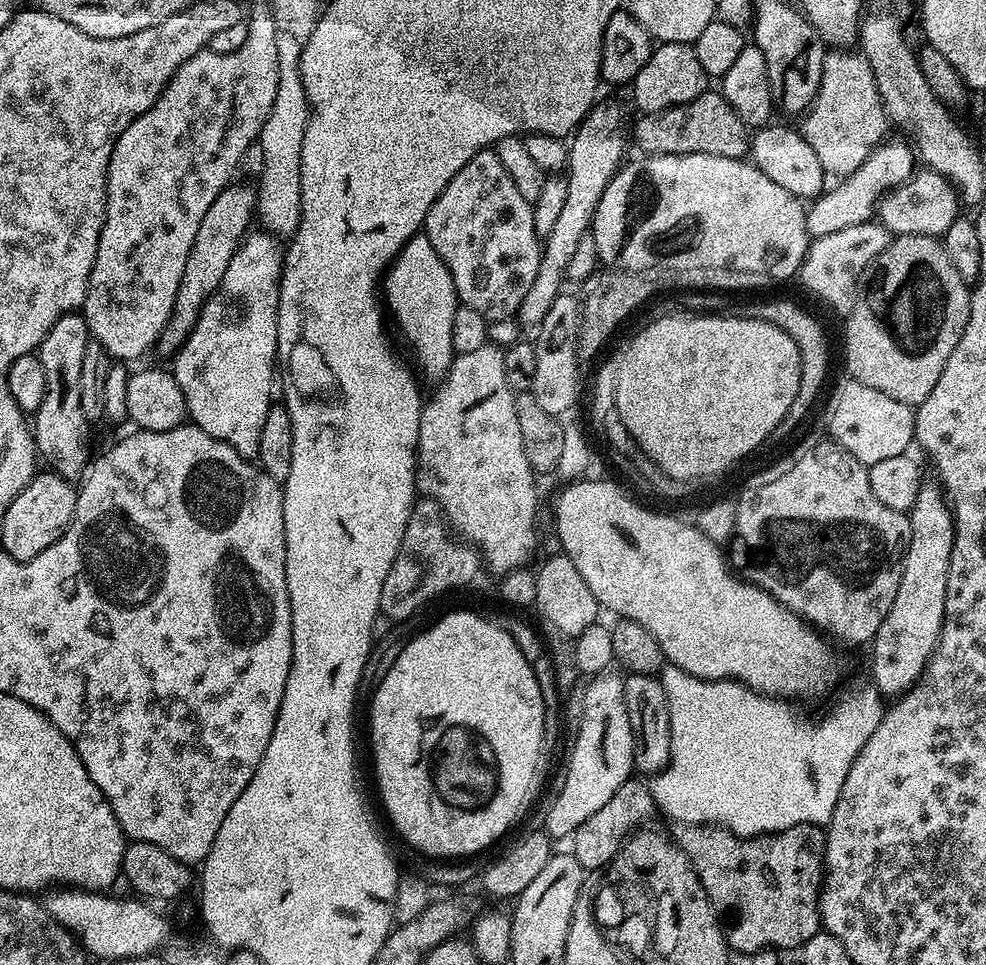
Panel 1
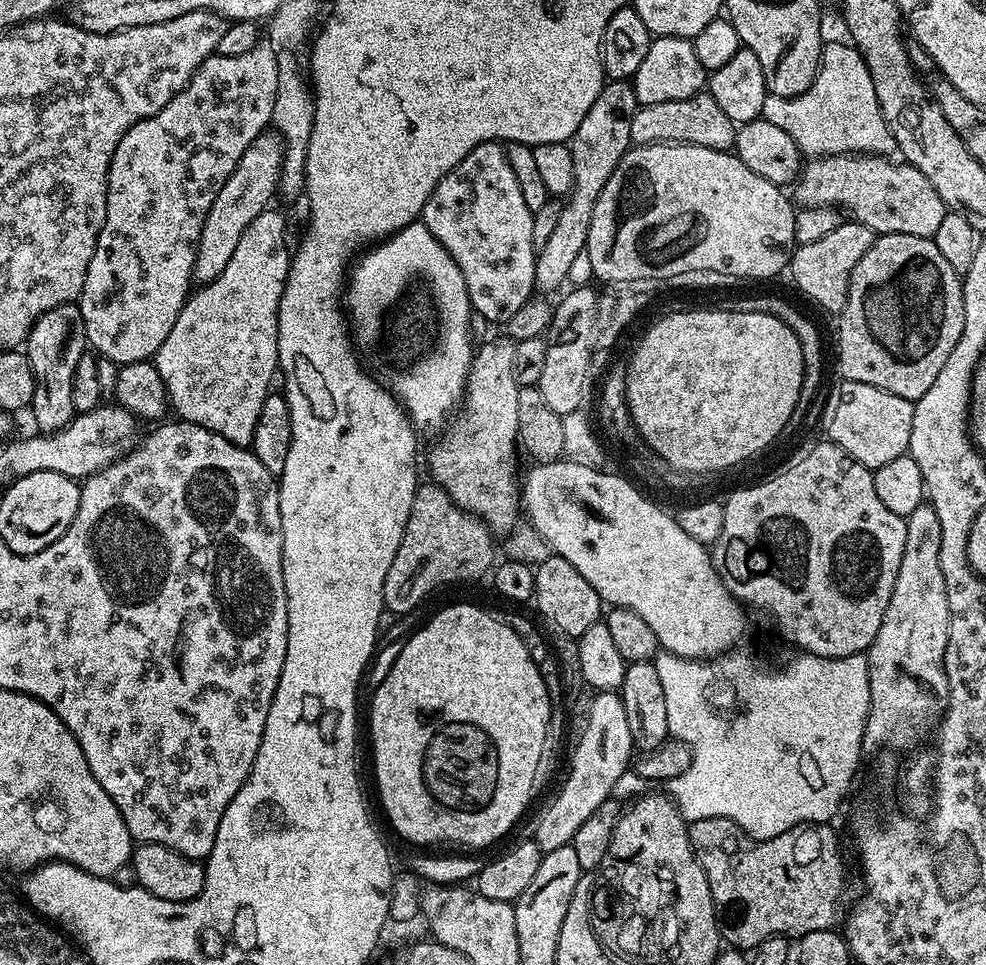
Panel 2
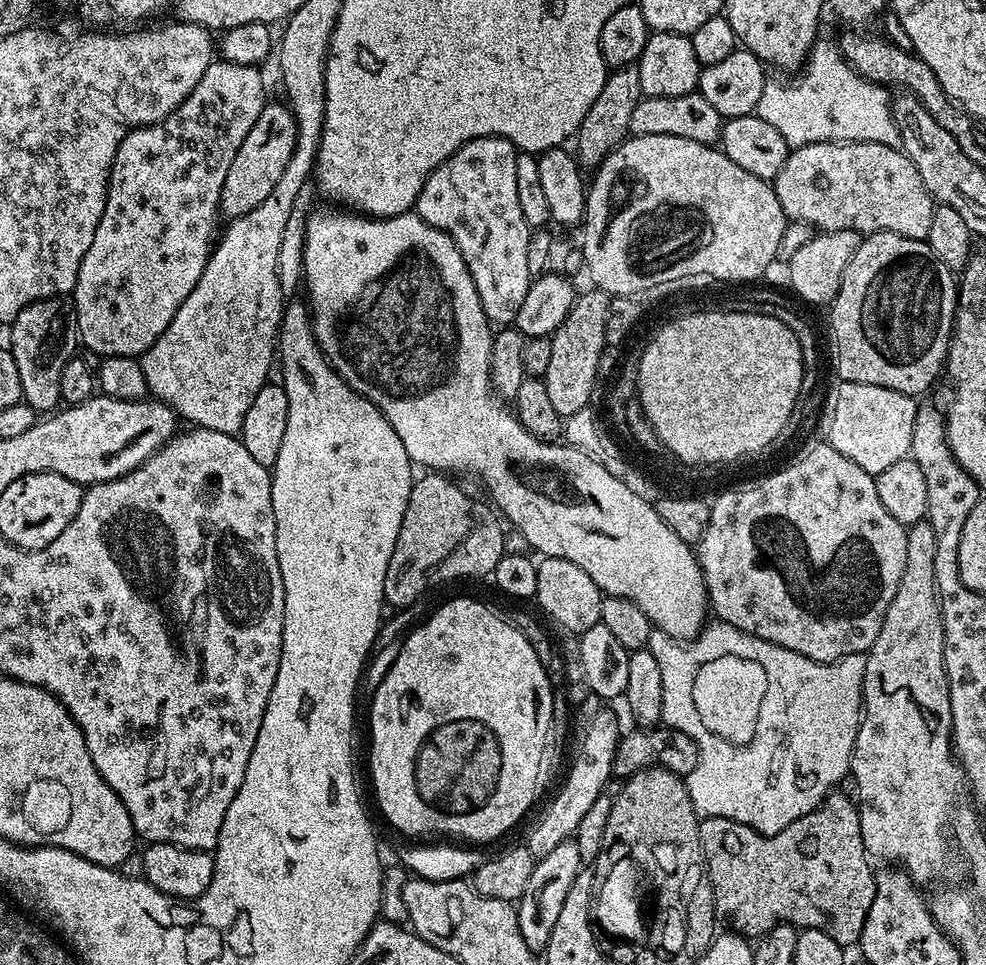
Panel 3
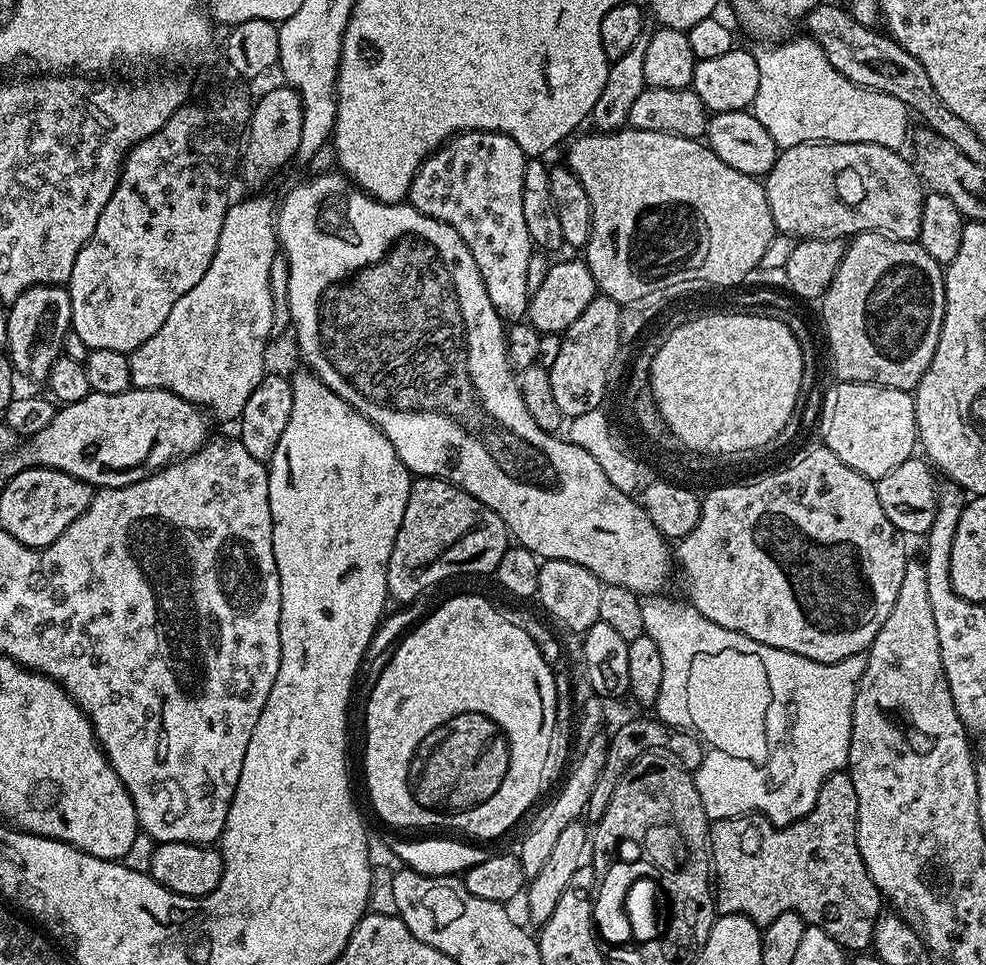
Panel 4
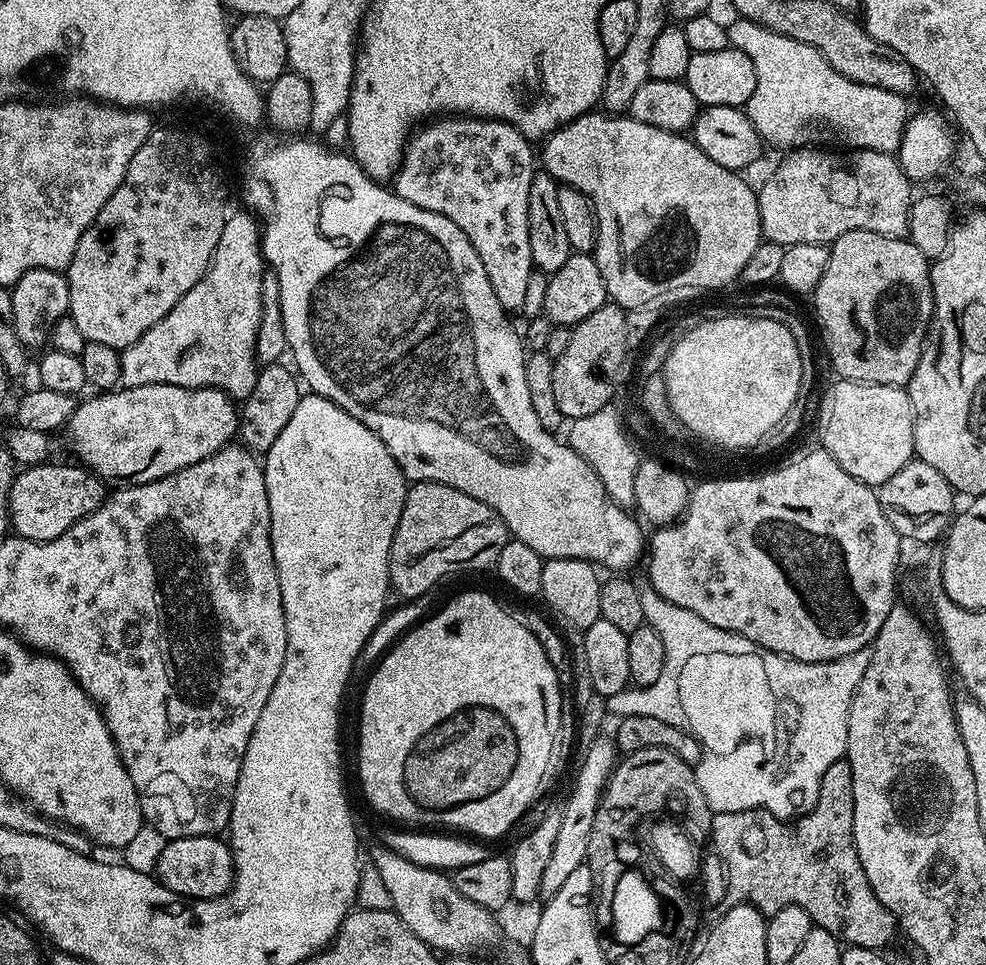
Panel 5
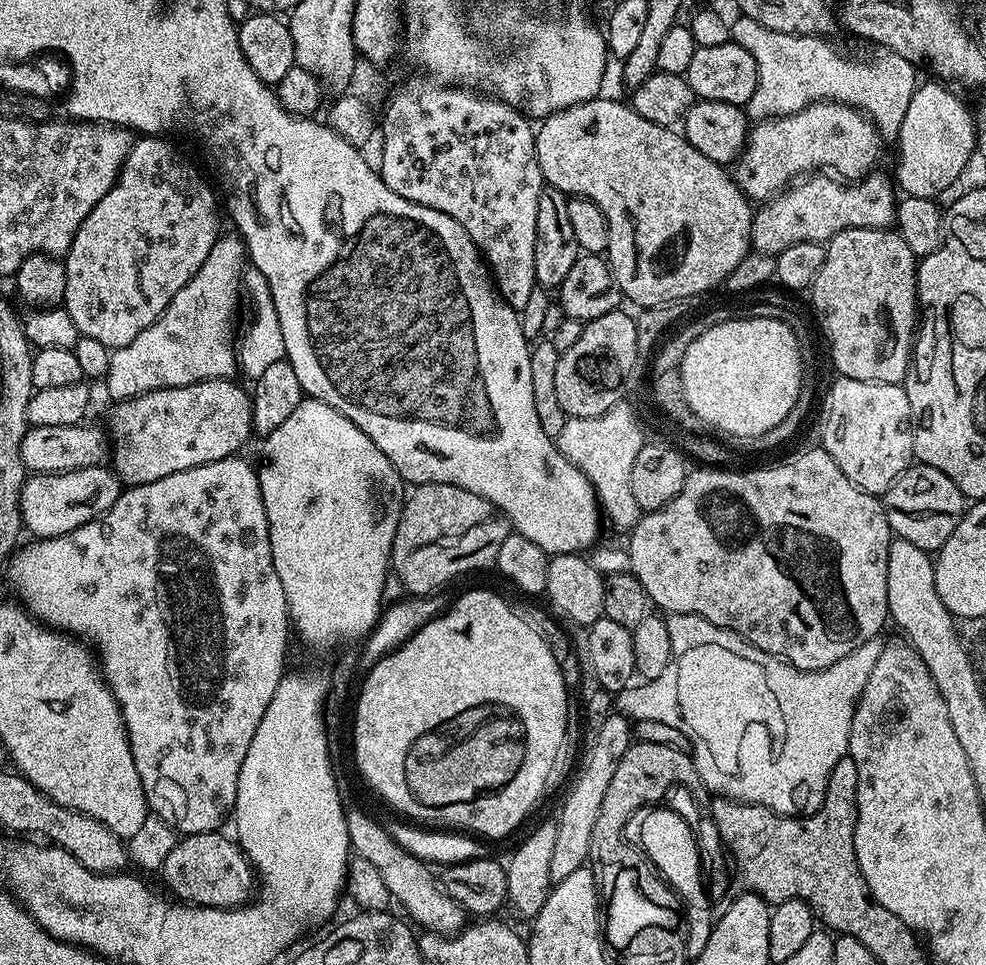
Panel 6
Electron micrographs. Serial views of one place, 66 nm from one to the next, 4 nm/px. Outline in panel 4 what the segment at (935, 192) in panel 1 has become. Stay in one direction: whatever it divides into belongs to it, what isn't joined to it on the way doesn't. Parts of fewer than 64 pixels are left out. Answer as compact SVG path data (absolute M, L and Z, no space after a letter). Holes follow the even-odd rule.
M817 142L815 144L799 144L798 146L790 146L783 149L777 155L774 166L762 180L764 193L768 199L770 214L772 215L772 221L777 233L785 236L795 236L800 240L844 240L863 232L873 232L874 234L882 234L891 240L919 241L920 227L922 226L922 206L924 205L926 188L918 175L917 169L911 163L908 165L900 155L901 153L895 148L874 146L870 142L854 142L853 144L850 142L842 142L841 144Z

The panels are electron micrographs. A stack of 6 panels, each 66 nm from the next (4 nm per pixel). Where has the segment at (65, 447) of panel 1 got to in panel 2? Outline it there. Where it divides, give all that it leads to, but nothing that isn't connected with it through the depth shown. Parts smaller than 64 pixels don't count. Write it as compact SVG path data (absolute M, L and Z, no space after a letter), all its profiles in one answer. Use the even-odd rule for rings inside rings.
M79 303L54 306L54 310L46 310L46 314L32 323L26 341L26 355L36 379L30 413L41 433L57 432L72 421L74 401L70 399L70 386L74 366L78 366L78 358L85 352L84 323L80 317Z

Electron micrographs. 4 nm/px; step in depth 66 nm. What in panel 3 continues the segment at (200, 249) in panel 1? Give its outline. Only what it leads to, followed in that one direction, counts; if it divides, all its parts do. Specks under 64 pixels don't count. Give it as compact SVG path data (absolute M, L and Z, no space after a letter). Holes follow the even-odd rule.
M265 103L262 114L258 114L258 122L254 122L250 134L238 146L238 154L234 154L234 162L230 162L230 170L226 173L226 182L222 182L219 211L235 218L254 210L258 202L270 198L270 190L278 186L286 166L290 162L290 154L296 149L296 119L287 103Z

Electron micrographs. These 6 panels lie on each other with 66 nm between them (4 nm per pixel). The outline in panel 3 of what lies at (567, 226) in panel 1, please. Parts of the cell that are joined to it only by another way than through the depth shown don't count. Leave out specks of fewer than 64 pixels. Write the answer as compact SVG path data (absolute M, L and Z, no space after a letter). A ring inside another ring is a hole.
M636 67L614 68L609 71L602 91L598 93L598 98L594 98L594 106L586 110L586 118L582 118L580 131L574 137L574 145L576 144L574 155L579 160L581 168L585 170L599 168L603 160L620 143L628 139L632 111L643 96L642 82L638 78Z

